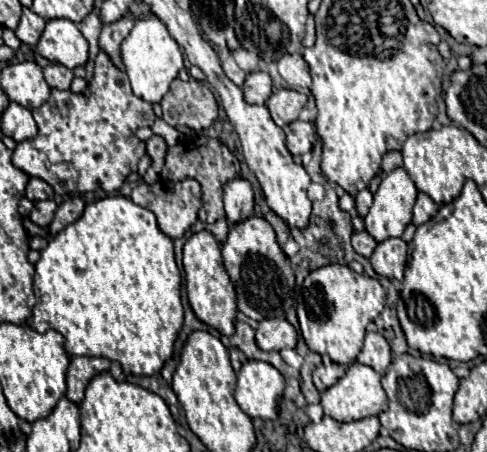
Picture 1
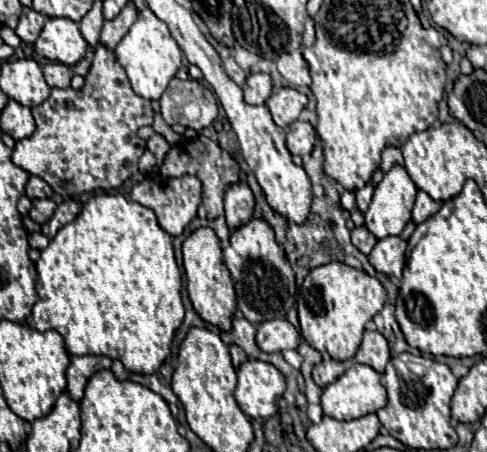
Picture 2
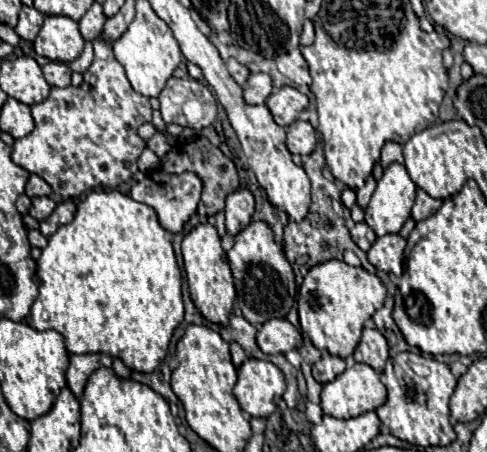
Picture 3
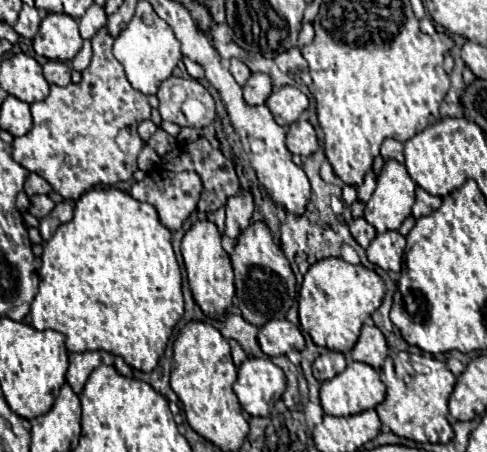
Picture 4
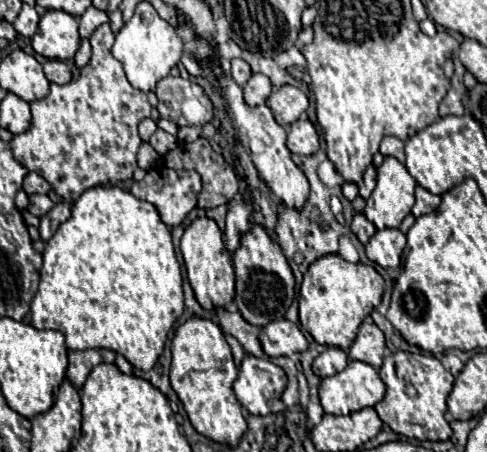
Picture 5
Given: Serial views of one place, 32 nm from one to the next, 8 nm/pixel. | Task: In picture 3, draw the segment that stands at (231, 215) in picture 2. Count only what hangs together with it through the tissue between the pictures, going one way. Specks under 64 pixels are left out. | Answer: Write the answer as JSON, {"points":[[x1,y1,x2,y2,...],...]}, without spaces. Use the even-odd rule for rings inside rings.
{"points":[[238,188,226,200,226,232,230,236,236,236,242,228,250,224,252,214,254,214,254,198,250,190]]}

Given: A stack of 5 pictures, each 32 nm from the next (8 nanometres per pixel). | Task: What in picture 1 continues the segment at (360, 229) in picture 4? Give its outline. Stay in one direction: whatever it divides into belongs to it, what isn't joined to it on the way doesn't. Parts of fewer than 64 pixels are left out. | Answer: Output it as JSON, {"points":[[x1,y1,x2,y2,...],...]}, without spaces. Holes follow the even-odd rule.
{"points":[[362,230,362,232,354,232,354,234,352,234,352,246,354,246,354,250,356,250,358,254,370,258,370,254,372,254,374,248,376,248,376,240,374,240,366,230]]}

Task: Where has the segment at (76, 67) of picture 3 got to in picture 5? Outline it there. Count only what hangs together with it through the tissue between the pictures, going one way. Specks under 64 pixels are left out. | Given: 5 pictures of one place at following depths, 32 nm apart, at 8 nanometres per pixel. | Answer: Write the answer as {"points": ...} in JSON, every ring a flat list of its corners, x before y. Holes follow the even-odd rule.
{"points":[[82,40,82,42,80,42,80,48,78,48,76,56,74,56,76,66,84,66,84,64,90,60,90,54,92,54,92,50,90,50,90,42,88,42,88,40]]}

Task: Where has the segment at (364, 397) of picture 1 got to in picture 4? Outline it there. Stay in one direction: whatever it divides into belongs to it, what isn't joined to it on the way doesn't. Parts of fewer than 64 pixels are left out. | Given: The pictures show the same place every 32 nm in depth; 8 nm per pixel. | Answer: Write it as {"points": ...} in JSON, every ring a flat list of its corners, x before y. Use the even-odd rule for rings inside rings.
{"points":[[352,362,344,372,320,386,320,402,326,414,352,416,368,408,376,408,386,398,386,386,378,372,364,364]]}

